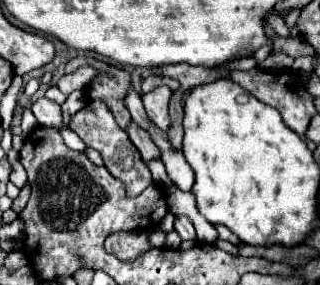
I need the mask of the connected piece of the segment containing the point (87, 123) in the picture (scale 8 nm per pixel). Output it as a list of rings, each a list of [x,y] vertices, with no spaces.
[[[92,101],[92,103],[88,103],[84,109],[80,109],[78,113],[74,113],[74,115],[70,117],[68,127],[70,127],[88,147],[96,149],[96,151],[102,155],[104,165],[108,167],[108,171],[110,171],[116,179],[120,179],[120,181],[124,183],[128,197],[136,197],[136,195],[140,195],[148,185],[152,185],[152,173],[150,173],[150,169],[142,163],[138,149],[132,145],[132,141],[128,139],[128,135],[116,125],[112,113],[108,111],[108,107],[104,107],[102,101]]]

